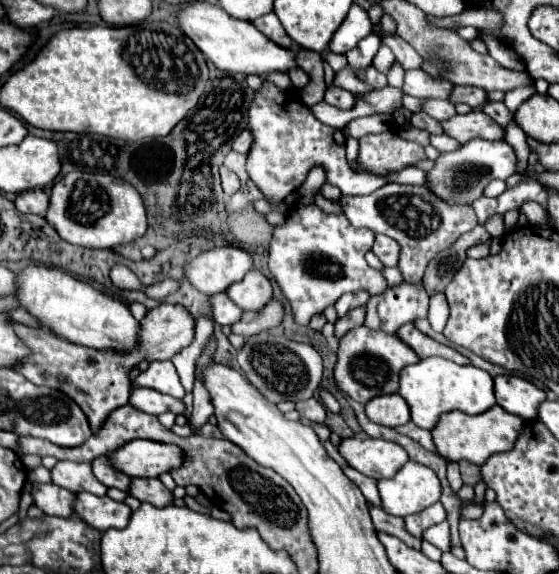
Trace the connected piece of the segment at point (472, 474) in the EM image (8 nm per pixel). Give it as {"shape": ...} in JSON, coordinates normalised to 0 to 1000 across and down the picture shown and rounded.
{"shape":[[[819,805],[823,808],[823,826],[826,826],[826,836],[830,843],[855,843],[862,836],[862,826],[859,826],[859,815],[852,808],[841,808],[841,805]]]}

